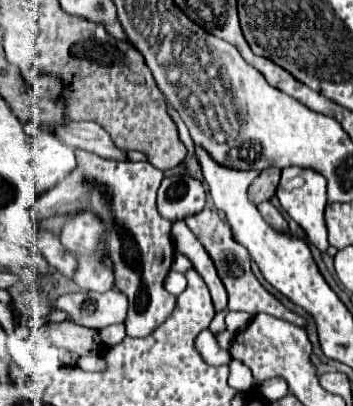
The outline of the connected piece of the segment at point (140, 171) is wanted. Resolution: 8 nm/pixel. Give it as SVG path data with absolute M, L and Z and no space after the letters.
M76 150L76 168L46 190L36 200L36 220L52 216L76 216L84 210L92 212L104 226L106 254L112 260L114 286L130 300L126 316L128 336L148 336L154 332L174 310L176 296L166 292L164 278L174 262L174 246L170 242L170 222L156 210L156 192L164 178L162 170L150 162L110 160L98 154Z

